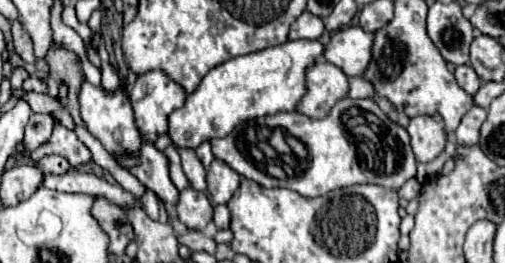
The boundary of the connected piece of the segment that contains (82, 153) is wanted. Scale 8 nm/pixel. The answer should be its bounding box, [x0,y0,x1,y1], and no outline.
[30,123,90,167]

